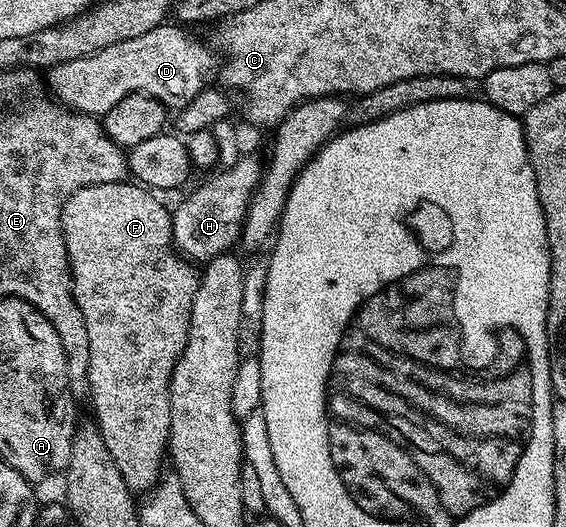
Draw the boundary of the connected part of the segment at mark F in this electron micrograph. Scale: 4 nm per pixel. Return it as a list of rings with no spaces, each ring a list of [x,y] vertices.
[[[123,180],[121,182],[113,182],[112,184],[92,184],[80,188],[76,192],[72,192],[72,196],[68,196],[68,200],[62,209],[62,233],[66,235],[66,251],[68,252],[68,260],[70,261],[70,283],[74,289],[74,303],[80,308],[80,312],[84,312],[84,328],[88,328],[88,376],[86,381],[88,383],[88,398],[89,401],[94,401],[94,418],[98,435],[104,440],[104,448],[108,448],[108,452],[112,456],[112,460],[116,464],[116,468],[120,468],[120,476],[124,480],[124,484],[132,492],[149,492],[158,485],[158,479],[163,477],[164,469],[162,470],[162,461],[167,461],[168,447],[170,444],[170,381],[172,380],[172,372],[178,363],[178,357],[184,352],[186,342],[188,340],[188,328],[190,327],[190,317],[192,316],[192,308],[194,307],[194,293],[198,290],[198,279],[200,277],[199,271],[194,271],[195,267],[191,265],[186,258],[179,256],[176,253],[173,242],[173,228],[171,226],[171,211],[164,203],[161,202],[161,197],[155,196],[149,189],[143,188],[141,185],[135,184],[130,180]]]

